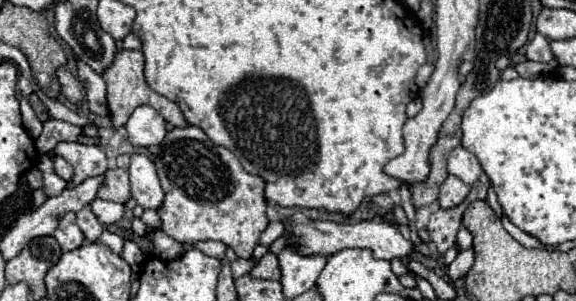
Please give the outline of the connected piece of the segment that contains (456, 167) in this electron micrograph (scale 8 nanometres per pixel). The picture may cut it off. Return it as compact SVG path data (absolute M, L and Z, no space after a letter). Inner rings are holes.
M456 147L448 157L448 171L466 185L474 185L482 173L482 165L474 153L464 147Z

